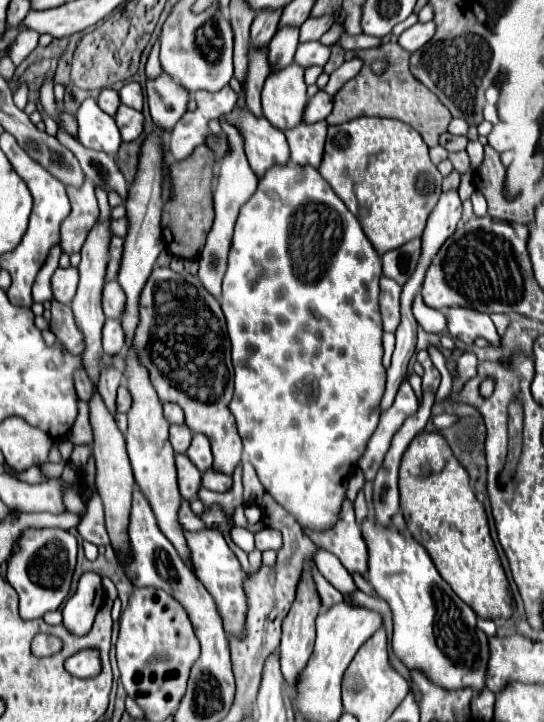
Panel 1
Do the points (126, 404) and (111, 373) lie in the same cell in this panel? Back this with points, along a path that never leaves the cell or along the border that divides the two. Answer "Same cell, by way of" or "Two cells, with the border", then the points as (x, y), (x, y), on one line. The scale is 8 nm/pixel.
Two cells, with the border (117, 412), (117, 391), (119, 390), (121, 383), (124, 382)

